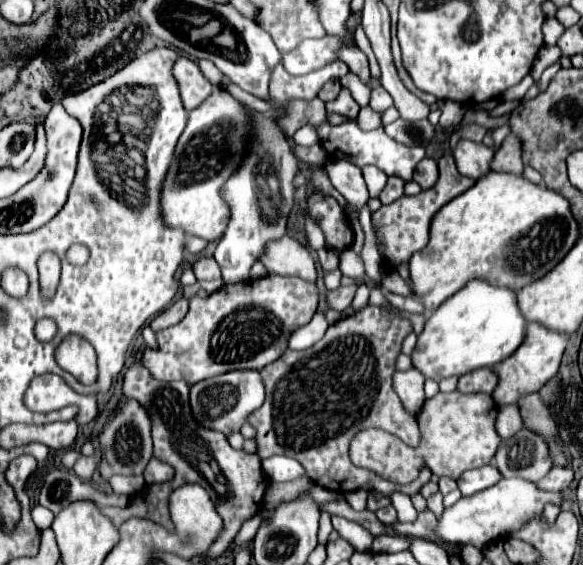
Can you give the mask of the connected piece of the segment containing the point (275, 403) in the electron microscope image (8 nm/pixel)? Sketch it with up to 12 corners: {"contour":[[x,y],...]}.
{"contour":[[368,304],[262,368],[258,458],[338,494],[394,484],[348,456],[366,428],[420,444],[392,376],[412,322]]}

